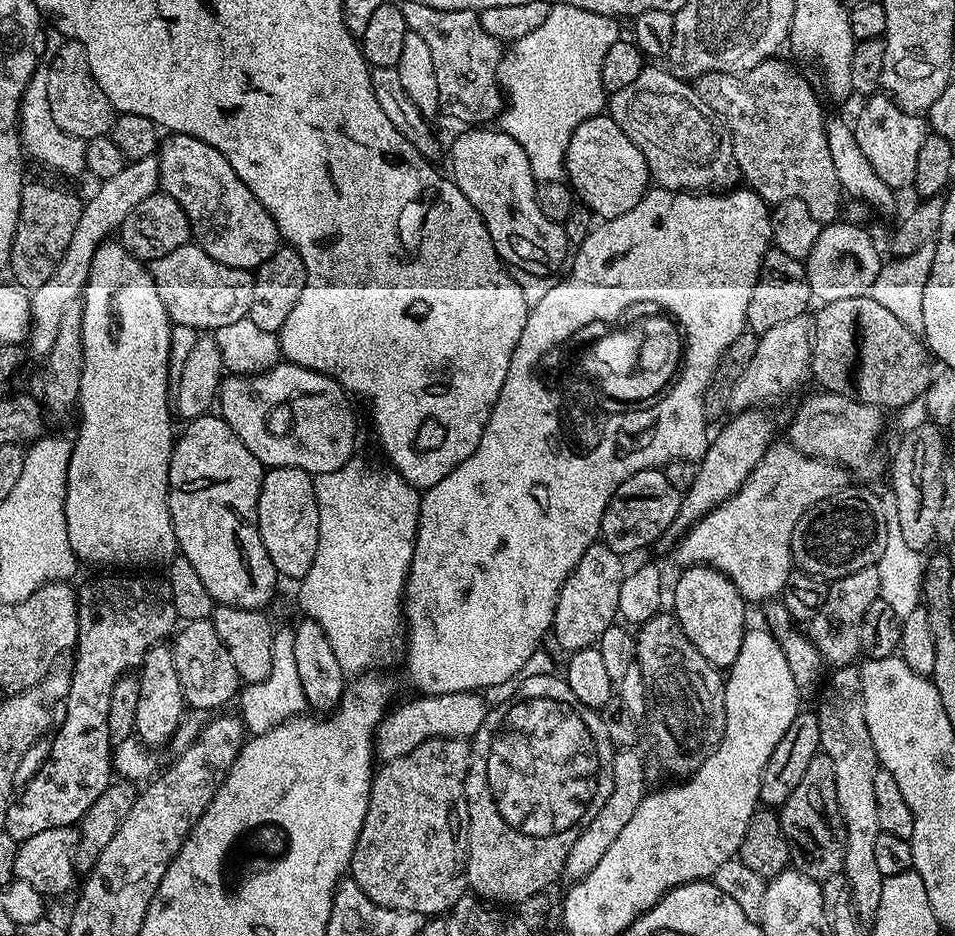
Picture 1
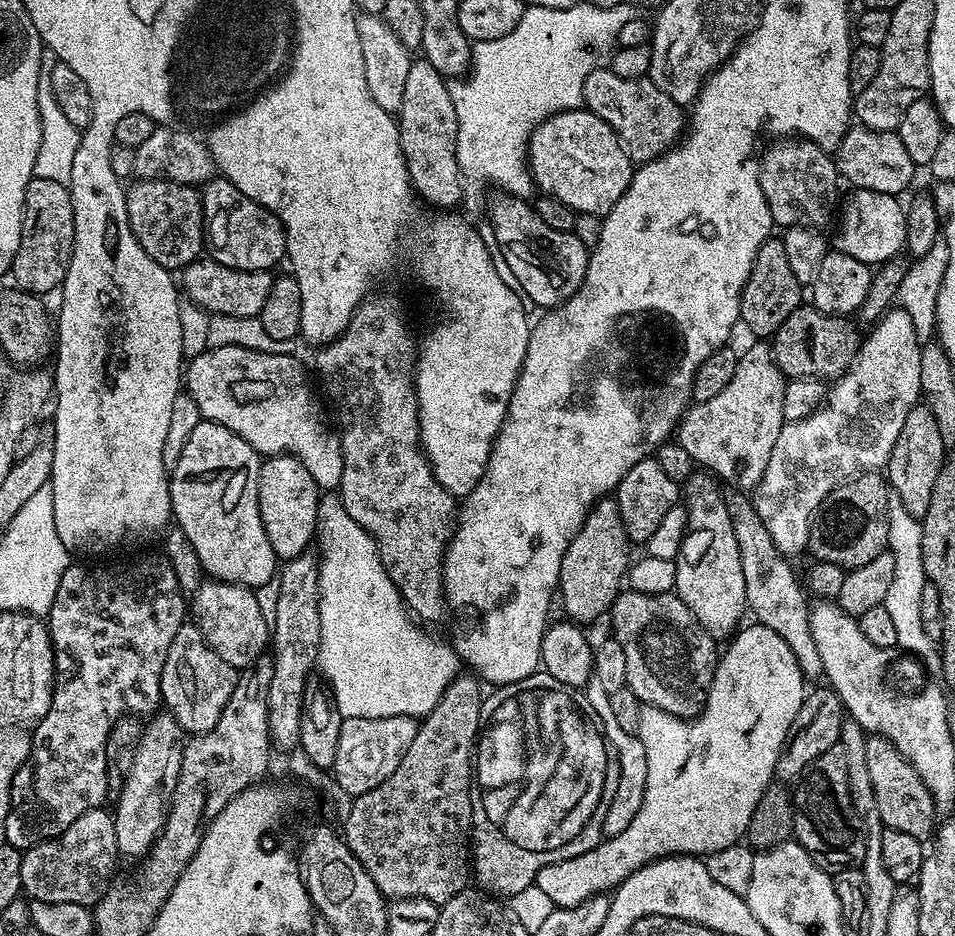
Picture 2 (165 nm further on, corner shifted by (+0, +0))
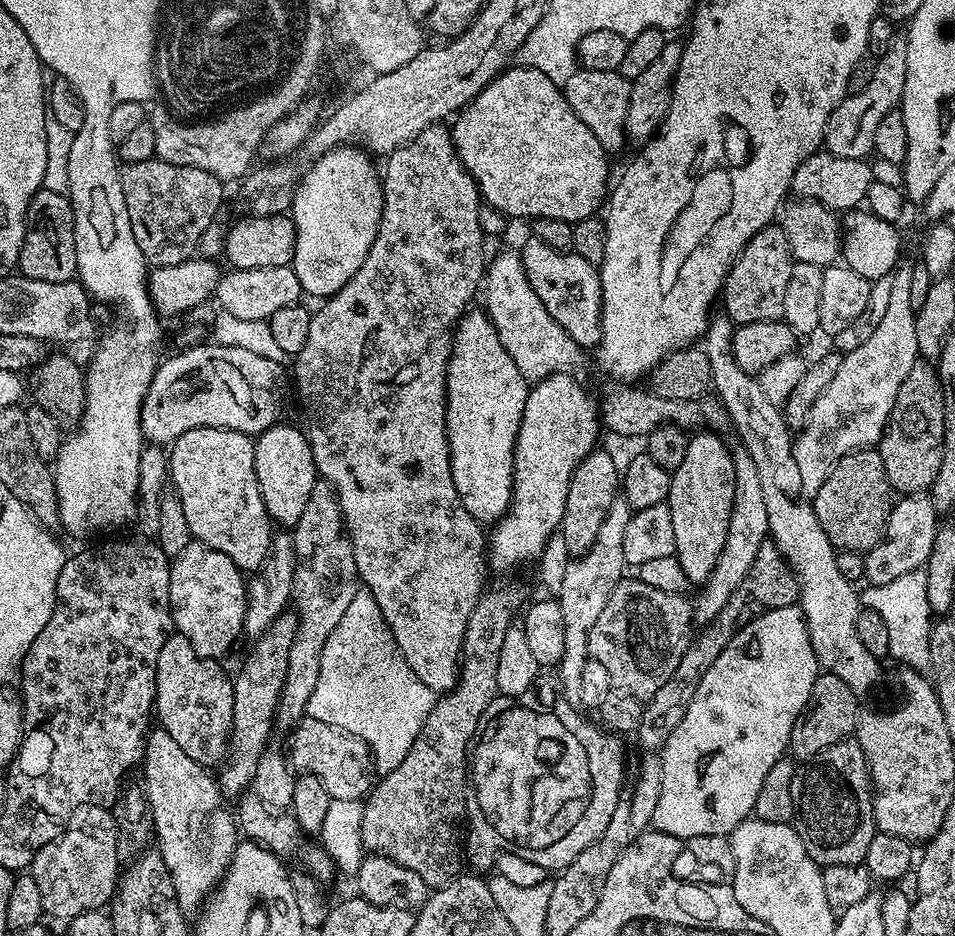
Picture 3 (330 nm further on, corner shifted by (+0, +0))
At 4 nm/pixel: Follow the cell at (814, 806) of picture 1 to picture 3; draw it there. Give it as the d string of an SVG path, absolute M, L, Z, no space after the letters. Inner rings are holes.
M855 738L826 746L816 756L799 765L790 786L794 798L794 827L810 858L824 868L843 864L863 864L870 838L878 831L872 809L873 790L868 763Z

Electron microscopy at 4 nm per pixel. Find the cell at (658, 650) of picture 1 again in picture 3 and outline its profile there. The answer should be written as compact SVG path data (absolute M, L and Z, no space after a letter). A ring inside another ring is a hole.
M625 578L618 586L614 586L610 602L606 602L598 622L594 622L594 630L590 630L588 655L606 666L613 685L619 691L628 692L631 696L647 702L666 683L666 678L670 678L670 674L678 670L678 662L682 662L682 654L694 636L693 605L689 601L687 604L684 598L674 592L654 590L654 586L646 586L646 582L639 578Z

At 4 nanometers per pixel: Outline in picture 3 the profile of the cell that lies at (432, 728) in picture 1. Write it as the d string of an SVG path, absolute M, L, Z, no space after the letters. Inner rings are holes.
M305 715L303 720L297 722L296 727L291 729L292 736L286 743L286 755L288 763L293 769L301 773L313 776L322 786L326 786L326 794L330 794L332 799L354 799L363 801L374 787L374 761L372 749L362 739L338 726L330 726L330 722L318 722L318 718Z

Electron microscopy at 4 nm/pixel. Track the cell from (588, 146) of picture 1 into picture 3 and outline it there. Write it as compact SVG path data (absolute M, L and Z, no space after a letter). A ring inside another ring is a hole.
M523 66L505 68L462 109L455 120L456 125L451 125L450 131L456 152L465 170L474 178L481 201L487 207L506 218L517 216L525 222L538 218L562 218L562 222L571 225L601 211L610 192L609 153L605 152L602 142L594 138L590 126L574 114L561 85L546 78L546 74Z

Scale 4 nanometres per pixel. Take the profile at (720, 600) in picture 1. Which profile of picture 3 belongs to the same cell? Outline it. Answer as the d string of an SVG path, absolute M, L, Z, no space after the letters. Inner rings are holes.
M697 431L688 441L682 466L672 473L666 501L674 522L676 561L682 566L689 585L702 586L708 581L718 554L722 554L722 546L726 546L735 489L733 449L728 449L715 431Z

